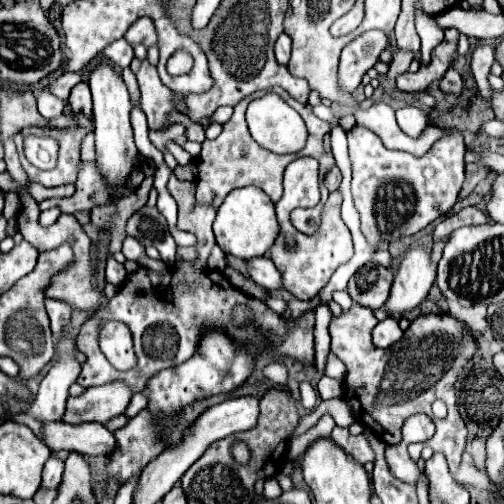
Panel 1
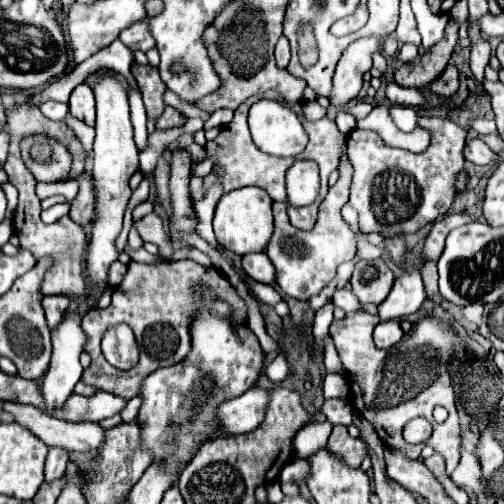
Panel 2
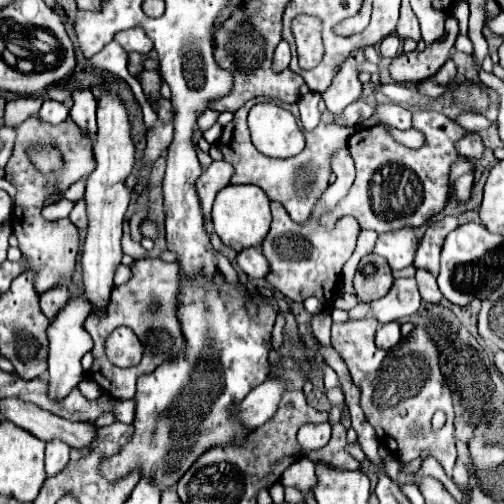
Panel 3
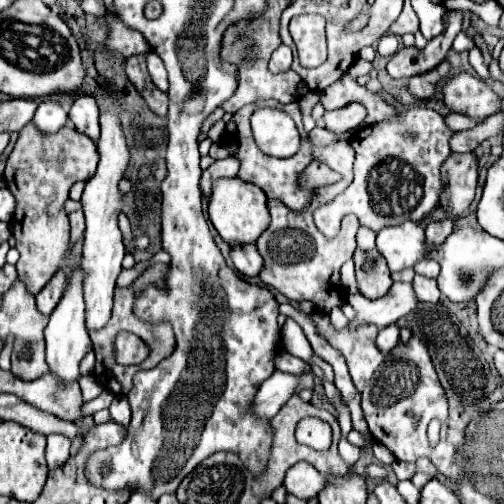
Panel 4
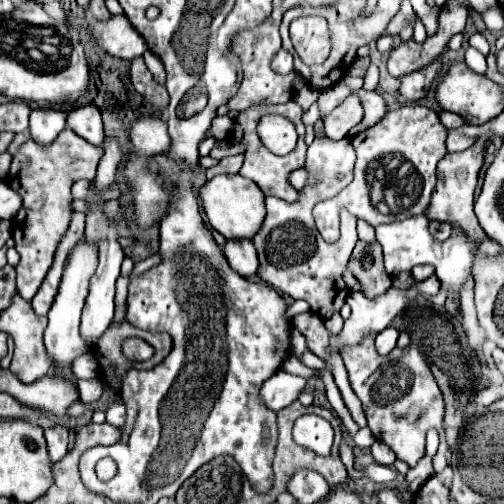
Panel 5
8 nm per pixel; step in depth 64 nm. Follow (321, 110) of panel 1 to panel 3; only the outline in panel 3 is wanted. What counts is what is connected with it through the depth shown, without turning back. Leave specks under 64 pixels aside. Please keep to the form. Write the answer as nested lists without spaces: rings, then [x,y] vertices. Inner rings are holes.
[[[308,92],[306,96],[302,96],[302,98],[298,100],[300,120],[302,120],[302,126],[304,126],[306,130],[312,130],[312,128],[320,122],[318,102],[320,102],[320,94],[314,94],[314,92]]]

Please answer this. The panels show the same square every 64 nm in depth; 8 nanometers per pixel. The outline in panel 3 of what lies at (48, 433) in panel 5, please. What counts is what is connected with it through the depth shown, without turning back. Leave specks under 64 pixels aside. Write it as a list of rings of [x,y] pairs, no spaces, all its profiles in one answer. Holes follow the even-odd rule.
[[[52,440],[46,444],[46,476],[56,476],[60,474],[66,466],[68,466],[68,454],[70,454],[70,446],[60,442],[60,440]]]

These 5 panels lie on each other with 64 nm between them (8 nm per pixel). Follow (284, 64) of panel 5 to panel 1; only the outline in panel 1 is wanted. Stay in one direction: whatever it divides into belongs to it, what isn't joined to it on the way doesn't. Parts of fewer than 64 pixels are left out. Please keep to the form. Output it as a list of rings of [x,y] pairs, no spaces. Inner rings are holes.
[[[280,34],[278,40],[276,40],[276,46],[274,46],[276,60],[280,64],[288,64],[288,60],[290,60],[290,48],[292,48],[292,40],[286,34]]]

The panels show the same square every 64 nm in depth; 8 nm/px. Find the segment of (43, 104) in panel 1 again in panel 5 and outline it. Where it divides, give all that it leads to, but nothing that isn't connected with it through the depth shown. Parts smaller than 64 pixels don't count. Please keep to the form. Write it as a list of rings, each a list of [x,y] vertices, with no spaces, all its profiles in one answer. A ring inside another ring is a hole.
[[[52,106],[34,108],[30,114],[30,136],[42,146],[56,140],[56,136],[64,130],[64,126],[66,126],[66,114]]]

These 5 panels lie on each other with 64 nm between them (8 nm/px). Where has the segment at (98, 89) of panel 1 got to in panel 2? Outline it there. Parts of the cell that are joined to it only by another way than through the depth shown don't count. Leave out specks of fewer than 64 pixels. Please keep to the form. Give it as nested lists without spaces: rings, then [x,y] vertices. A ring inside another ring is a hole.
[[[104,74],[92,84],[92,90],[96,98],[96,140],[94,140],[94,156],[92,156],[94,160],[92,178],[94,178],[94,190],[96,190],[96,210],[94,210],[96,220],[94,220],[94,230],[88,244],[86,270],[88,270],[90,284],[104,288],[108,284],[106,280],[108,266],[118,258],[114,240],[120,234],[124,208],[132,194],[128,180],[138,170],[138,148],[132,138],[126,88],[114,76]]]

